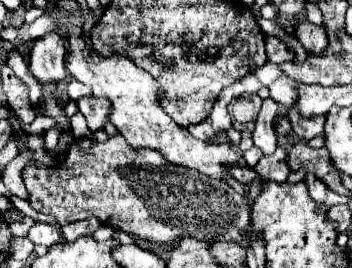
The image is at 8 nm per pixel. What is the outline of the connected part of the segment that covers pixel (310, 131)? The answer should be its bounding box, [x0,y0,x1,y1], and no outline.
[288,108,326,140]

